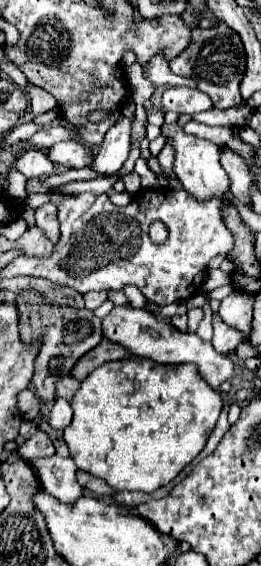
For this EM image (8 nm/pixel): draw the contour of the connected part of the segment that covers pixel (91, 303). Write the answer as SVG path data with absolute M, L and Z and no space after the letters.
M91 291L83 295L85 307L89 310L95 310L101 306L107 299L106 291Z

